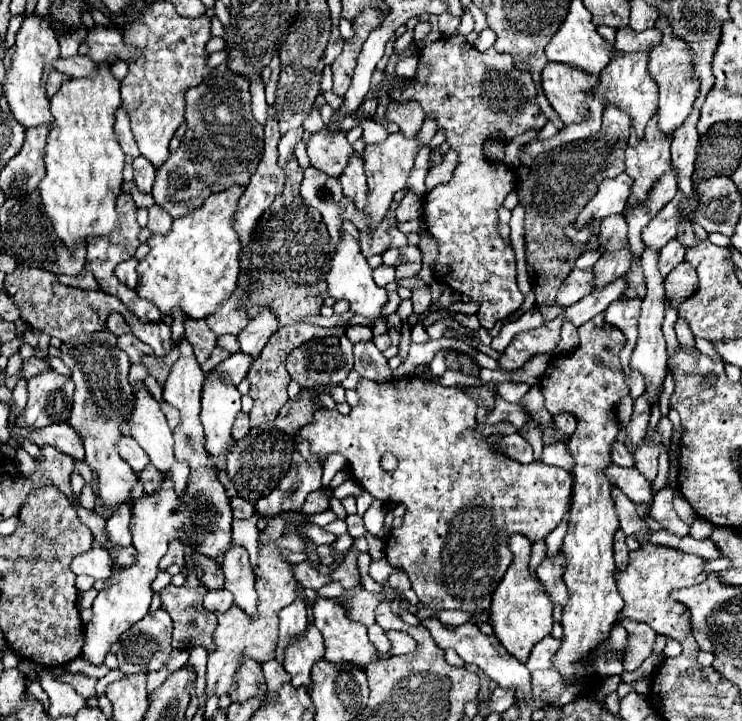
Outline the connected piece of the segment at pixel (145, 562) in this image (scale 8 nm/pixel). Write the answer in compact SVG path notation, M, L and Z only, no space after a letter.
M182 338L178 342L180 358L172 366L168 382L164 386L164 400L180 410L180 424L174 428L174 454L178 460L186 460L190 466L190 480L186 498L178 500L174 486L170 480L164 480L160 490L152 496L142 496L132 504L132 546L138 550L138 558L134 566L120 568L114 584L100 590L94 604L92 604L92 620L84 624L84 646L82 658L90 664L98 666L104 662L110 646L120 642L120 636L132 628L138 620L148 614L148 606L152 600L152 580L158 574L158 562L168 550L170 540L182 540L186 546L196 548L200 554L218 558L232 546L232 510L230 498L226 496L224 486L216 478L218 470L214 460L204 450L204 432L200 424L200 394L204 372L194 358L192 346Z

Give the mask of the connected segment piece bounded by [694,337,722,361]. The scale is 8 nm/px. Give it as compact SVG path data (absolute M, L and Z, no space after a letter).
M694 337L694 339L696 342L696 347L702 354L711 357L713 360L722 361L722 358L717 353L716 349L714 348L711 342L696 337Z

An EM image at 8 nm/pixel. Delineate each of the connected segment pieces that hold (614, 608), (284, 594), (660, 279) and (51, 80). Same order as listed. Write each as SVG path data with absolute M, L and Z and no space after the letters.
M592 320L582 324L578 328L578 334L578 348L574 352L552 358L540 382L548 412L570 412L578 420L576 432L566 442L568 454L574 460L574 488L568 534L564 536L560 548L566 560L562 580L568 588L570 602L568 606L564 606L562 614L562 648L554 658L554 668L560 670L566 682L576 676L574 664L584 660L584 656L588 656L598 642L608 638L618 612L624 608L624 600L614 580L614 534L620 528L616 506L612 500L614 484L604 476L604 470L614 464L612 446L620 432L616 408L618 402L630 392L618 358L618 352L626 344L626 338L618 326L604 324L602 328L598 328Z
M276 516L268 522L266 530L260 534L260 540L268 540L266 546L260 546L258 554L258 580L256 580L256 590L258 590L258 618L252 620L246 616L236 604L230 606L224 614L218 616L218 626L214 632L214 650L208 654L208 668L206 668L206 698L216 694L228 694L228 690L234 686L234 674L244 658L252 658L256 662L268 662L274 658L276 650L276 640L278 640L278 612L280 608L288 606L298 596L298 582L294 580L290 572L290 562L280 558L280 550L274 544L282 536L286 522Z
M646 248L642 254L642 270L644 270L644 278L646 278L646 298L642 300L642 310L640 310L640 318L638 318L638 344L636 350L632 354L632 368L638 370L644 380L646 380L646 394L648 394L648 402L654 404L658 390L664 382L666 376L666 342L662 336L662 320L664 320L664 276L658 270L658 258L660 252Z
M54 70L54 72L48 76L48 84L46 84L46 90L48 90L48 98L52 98L52 96L58 92L58 88L62 86L62 82L66 82L66 80L70 80L70 78L68 78L68 76L64 76L62 72Z

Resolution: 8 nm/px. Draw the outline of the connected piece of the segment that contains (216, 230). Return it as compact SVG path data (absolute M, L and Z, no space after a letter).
M234 186L212 194L202 208L176 218L166 236L150 236L150 252L138 264L136 292L140 298L152 300L166 316L170 316L174 308L180 308L186 318L202 320L232 296L240 272L238 256L242 250L240 236L232 230L232 216L242 192L242 186Z

